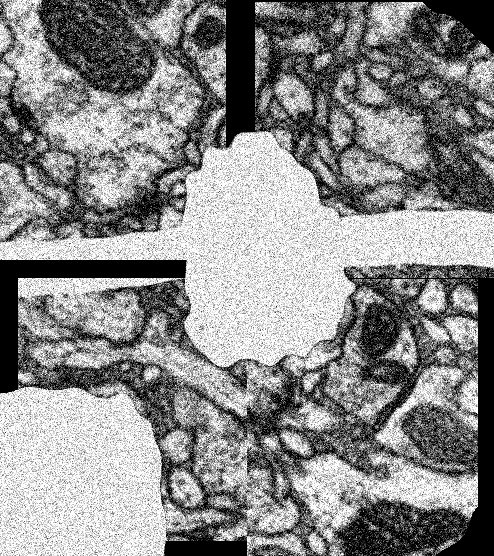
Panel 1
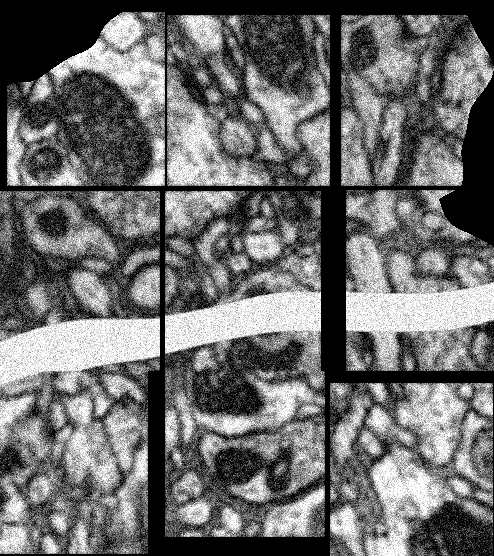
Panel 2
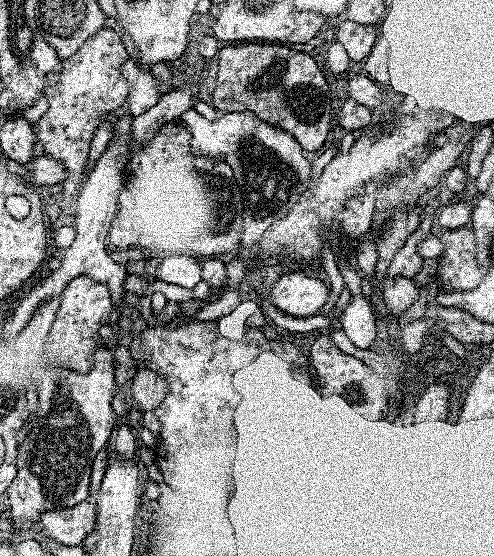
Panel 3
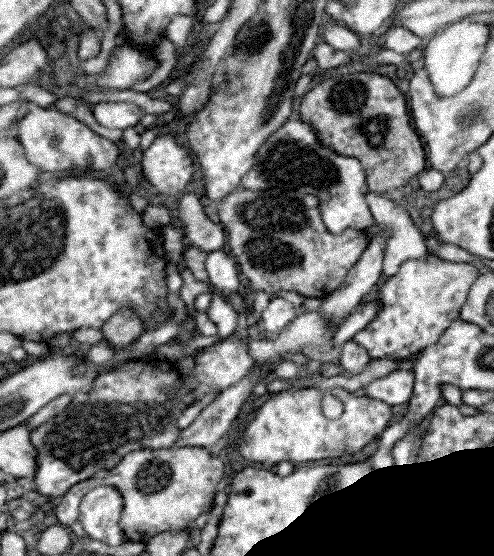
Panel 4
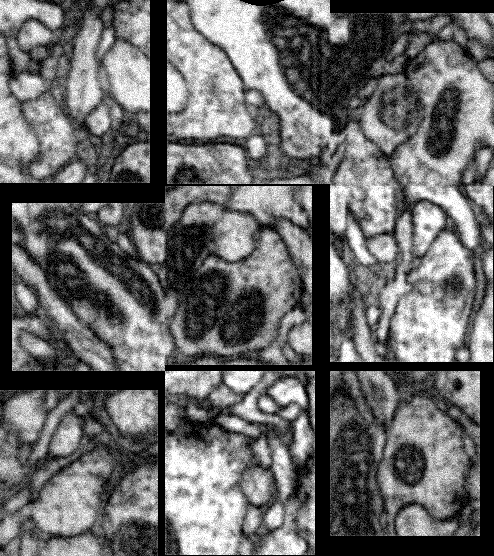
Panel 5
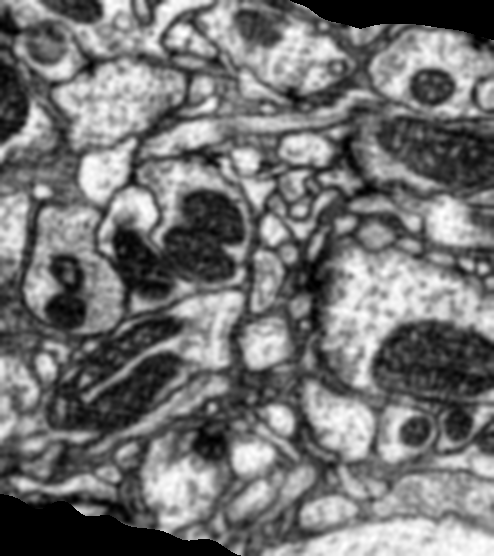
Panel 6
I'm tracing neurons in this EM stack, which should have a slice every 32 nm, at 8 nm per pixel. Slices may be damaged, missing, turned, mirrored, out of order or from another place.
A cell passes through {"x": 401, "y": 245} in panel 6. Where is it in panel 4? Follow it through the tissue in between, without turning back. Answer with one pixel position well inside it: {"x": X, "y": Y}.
{"x": 92, "y": 336}

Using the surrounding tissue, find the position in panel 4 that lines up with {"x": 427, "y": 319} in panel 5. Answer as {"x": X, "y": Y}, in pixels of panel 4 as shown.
{"x": 303, "y": 423}

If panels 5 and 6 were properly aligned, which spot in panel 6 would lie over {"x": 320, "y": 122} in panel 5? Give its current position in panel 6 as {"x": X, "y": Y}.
{"x": 30, "y": 124}

